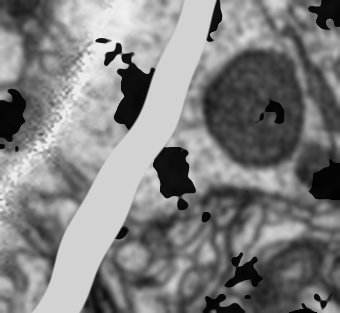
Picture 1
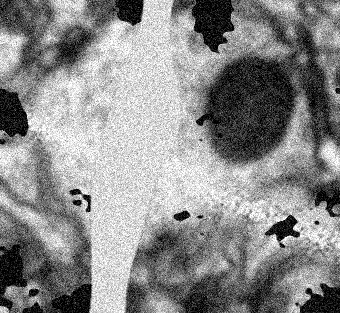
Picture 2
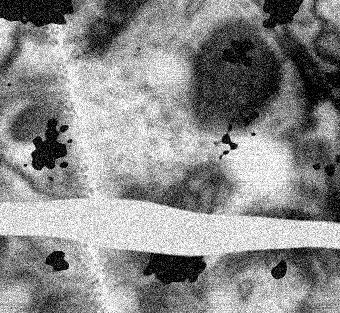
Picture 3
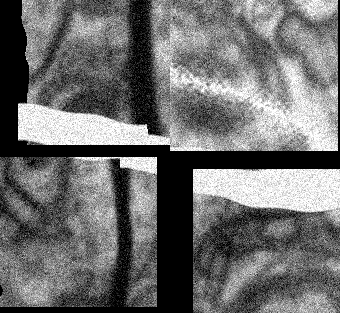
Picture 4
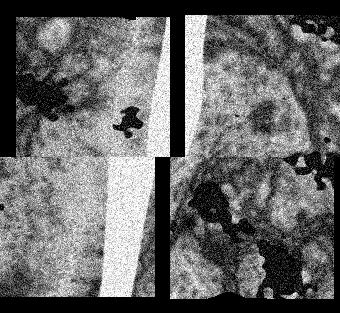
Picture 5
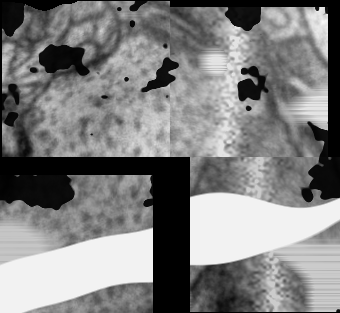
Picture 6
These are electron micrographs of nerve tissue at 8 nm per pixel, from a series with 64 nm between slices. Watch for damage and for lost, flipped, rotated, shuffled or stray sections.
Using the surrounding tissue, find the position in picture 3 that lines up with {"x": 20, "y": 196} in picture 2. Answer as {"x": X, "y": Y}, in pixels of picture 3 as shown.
{"x": 44, "y": 191}

